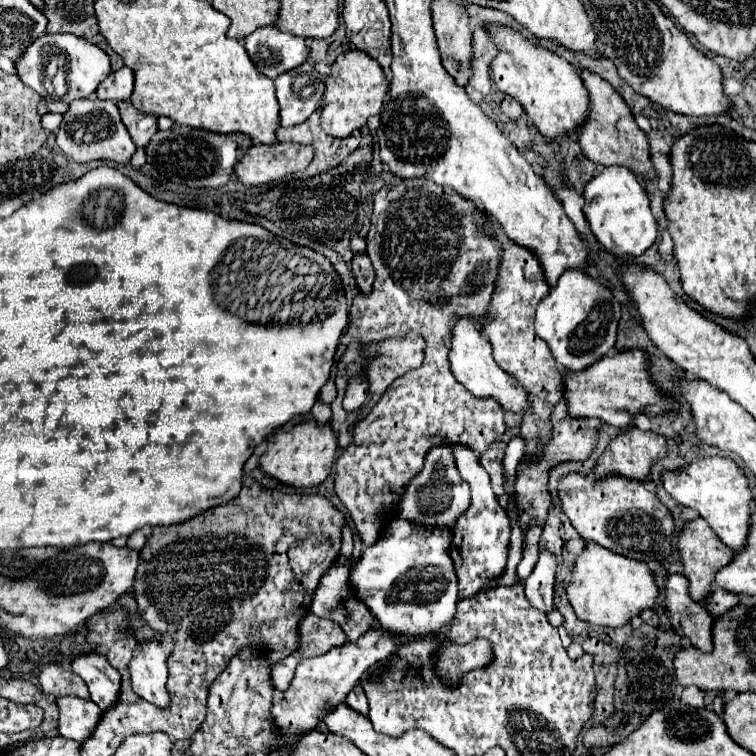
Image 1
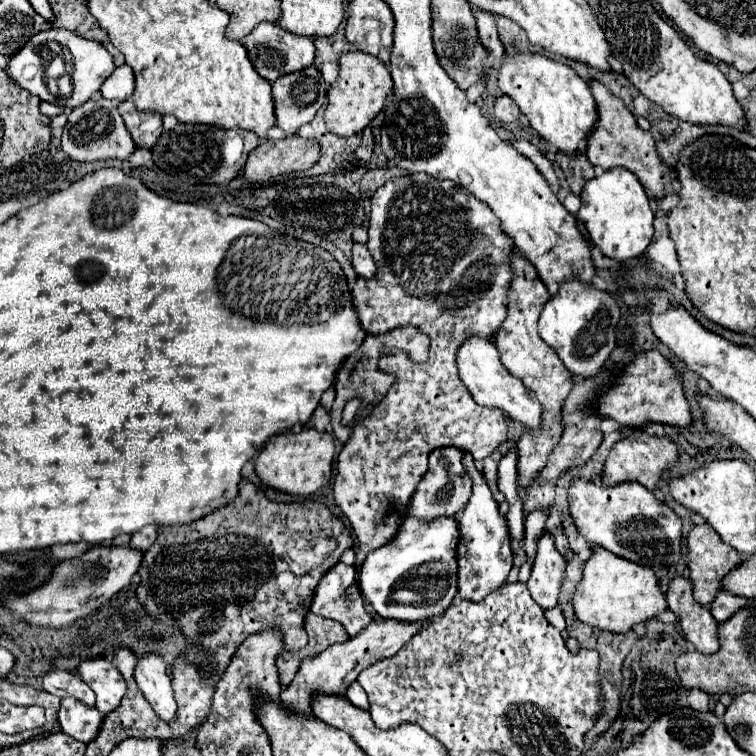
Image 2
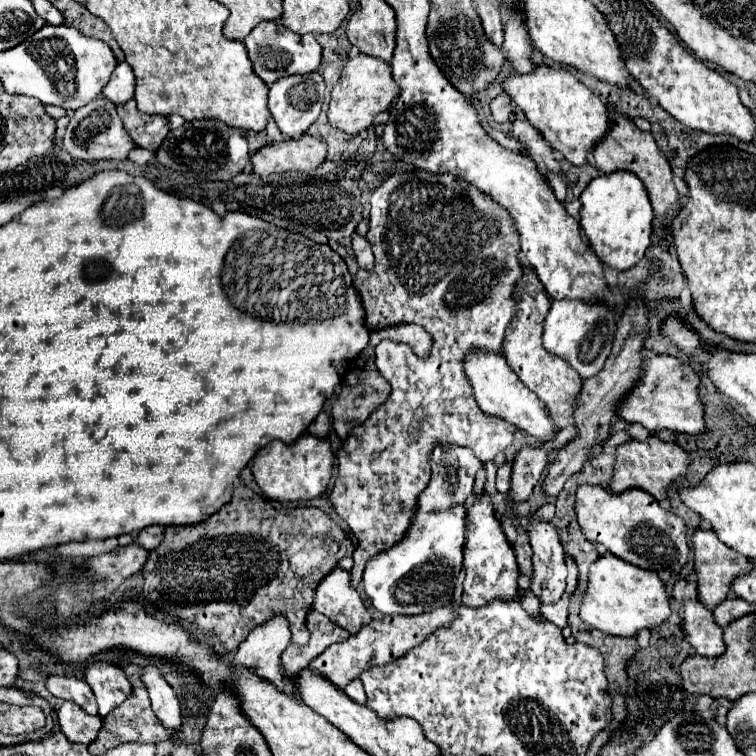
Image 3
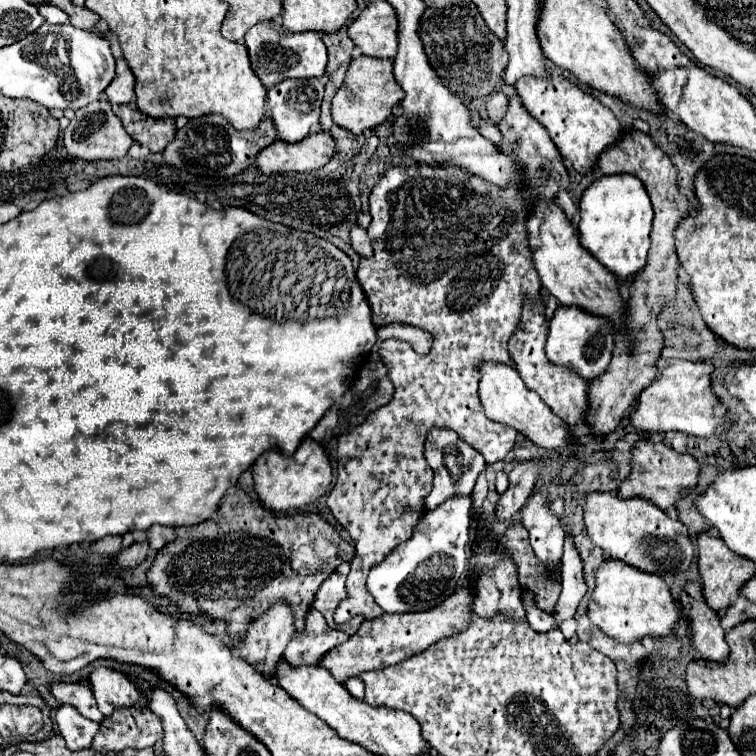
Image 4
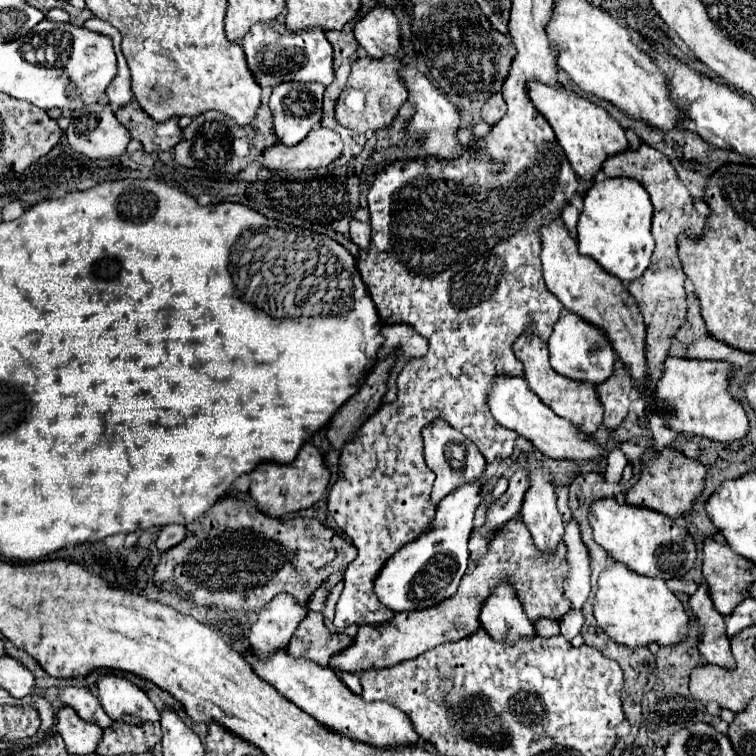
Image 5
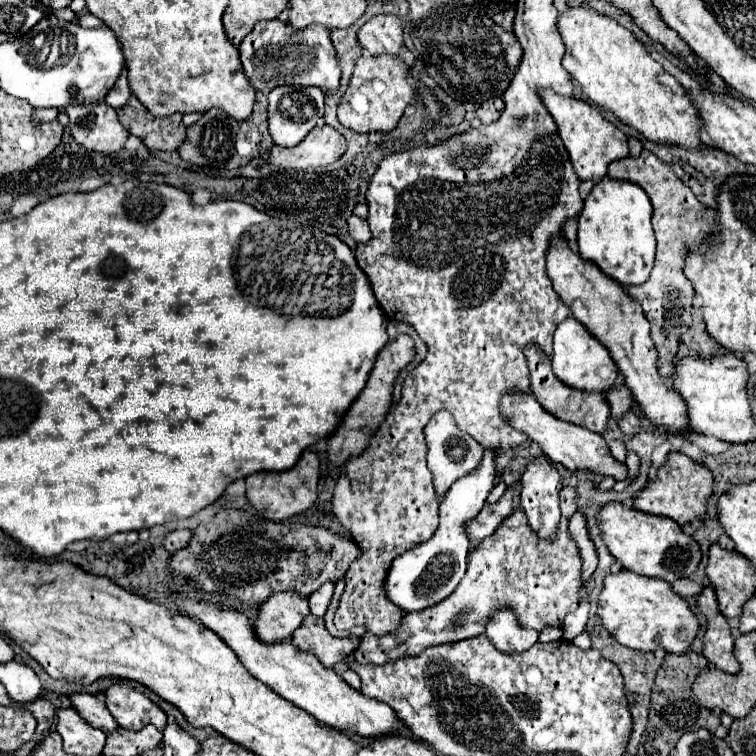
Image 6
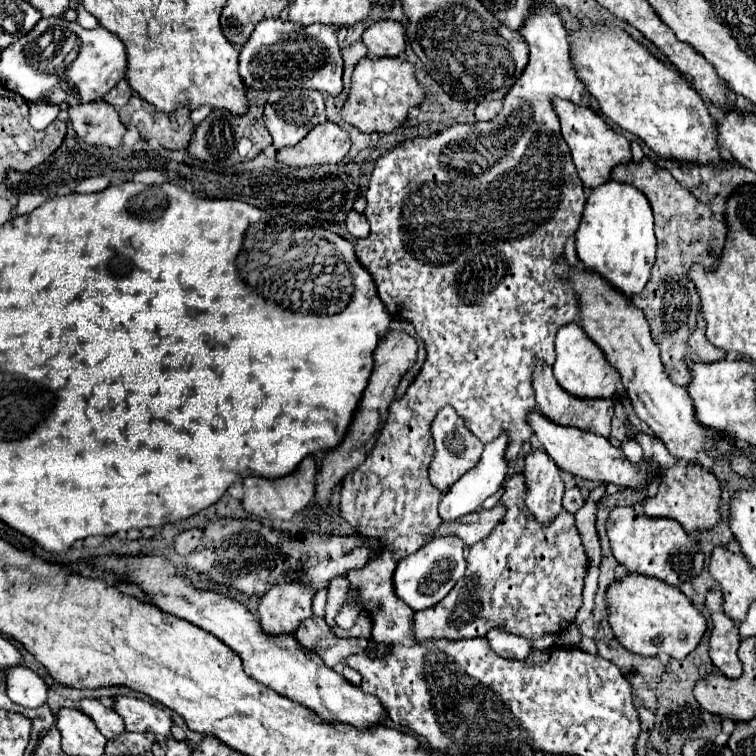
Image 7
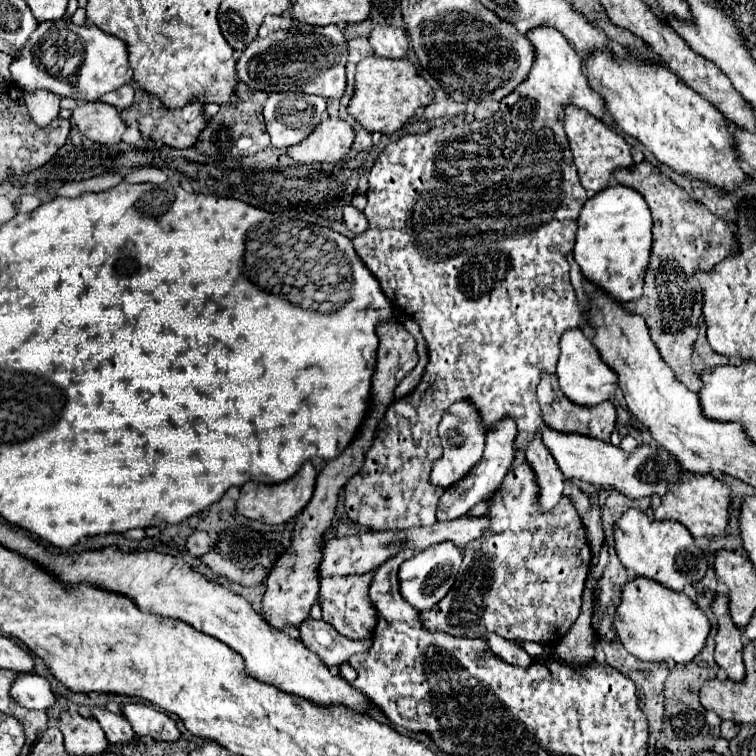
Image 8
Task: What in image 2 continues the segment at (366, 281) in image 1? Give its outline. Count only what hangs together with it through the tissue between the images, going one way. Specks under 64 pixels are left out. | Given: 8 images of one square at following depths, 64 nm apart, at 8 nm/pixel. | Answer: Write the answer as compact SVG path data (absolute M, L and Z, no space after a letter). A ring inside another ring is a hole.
M354 242L354 248L352 248L352 264L354 264L358 276L372 278L372 276L376 274L376 264L374 264L374 258L372 258L372 254L368 252L366 244Z

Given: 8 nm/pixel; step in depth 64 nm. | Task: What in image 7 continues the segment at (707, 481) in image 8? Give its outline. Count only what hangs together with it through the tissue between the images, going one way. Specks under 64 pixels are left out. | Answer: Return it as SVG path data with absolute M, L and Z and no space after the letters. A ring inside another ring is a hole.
M676 462L674 468L668 468L662 476L662 482L658 486L658 494L652 498L646 498L642 508L646 516L652 518L672 518L682 524L686 532L698 532L698 530L710 530L720 522L720 482L716 476L708 470L704 470L698 464L688 462Z

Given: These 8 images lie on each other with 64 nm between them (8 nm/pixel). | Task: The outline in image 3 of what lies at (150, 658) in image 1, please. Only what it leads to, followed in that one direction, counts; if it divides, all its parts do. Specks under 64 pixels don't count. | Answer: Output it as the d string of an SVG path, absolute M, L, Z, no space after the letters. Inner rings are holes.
M146 666L144 672L142 672L142 682L148 688L154 714L160 718L164 728L174 732L172 740L176 740L178 734L180 734L182 718L180 718L180 704L178 704L178 698L174 694L174 690L160 676L160 668L158 666Z

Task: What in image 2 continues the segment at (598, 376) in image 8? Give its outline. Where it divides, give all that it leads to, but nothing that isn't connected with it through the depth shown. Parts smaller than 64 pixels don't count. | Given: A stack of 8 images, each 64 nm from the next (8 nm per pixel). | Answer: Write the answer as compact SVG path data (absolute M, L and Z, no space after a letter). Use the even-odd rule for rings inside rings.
M568 280L566 284L562 284L558 296L550 298L544 306L538 320L538 332L540 338L560 356L570 372L582 378L590 378L600 372L616 346L618 320L620 308L610 294L600 292L592 284Z

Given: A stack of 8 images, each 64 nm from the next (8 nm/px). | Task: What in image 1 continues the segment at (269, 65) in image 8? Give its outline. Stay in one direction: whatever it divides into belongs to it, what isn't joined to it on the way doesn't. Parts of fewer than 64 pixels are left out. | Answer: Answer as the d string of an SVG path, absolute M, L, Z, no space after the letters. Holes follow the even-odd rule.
M272 24L256 28L248 38L244 38L244 48L258 72L272 80L304 64L310 56L306 38L282 32Z

